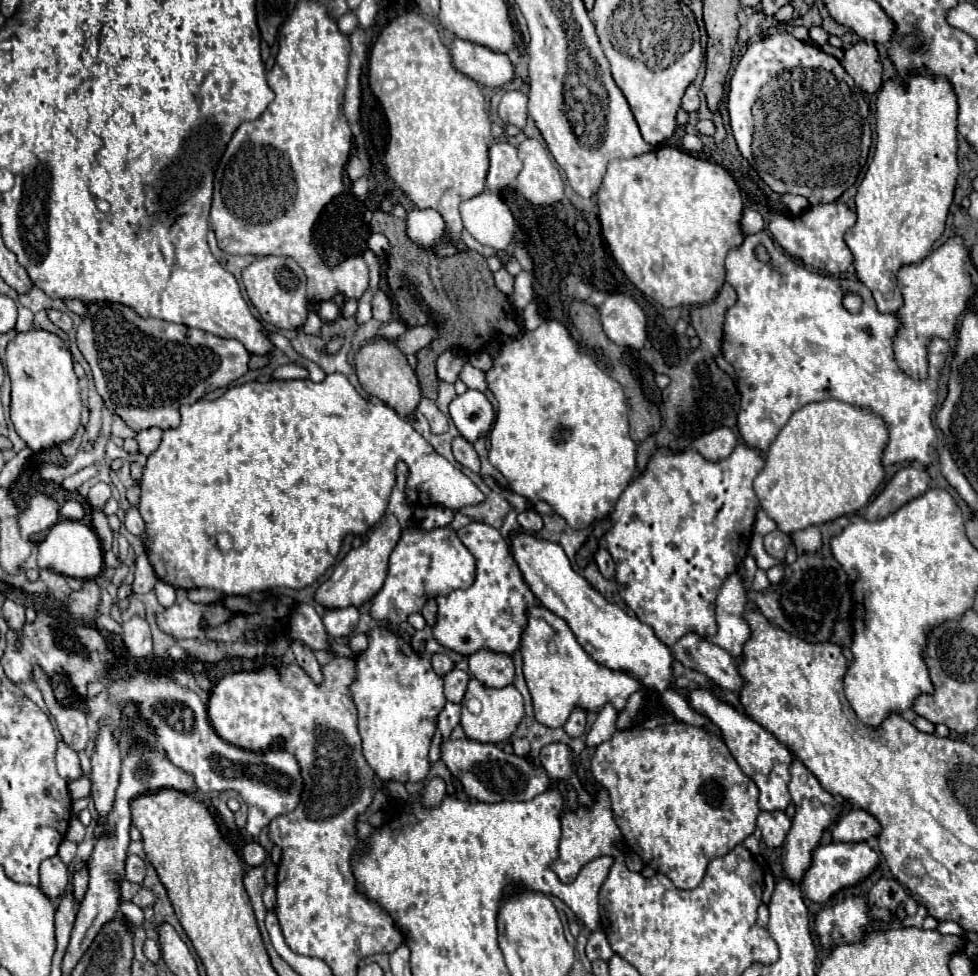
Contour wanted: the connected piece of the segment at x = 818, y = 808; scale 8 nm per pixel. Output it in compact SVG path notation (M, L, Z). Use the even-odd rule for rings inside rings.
M793 761L791 765L791 781L789 781L789 793L793 797L793 803L795 803L795 817L793 817L793 825L787 833L787 839L783 843L783 855L781 855L781 863L783 863L783 873L793 879L793 881L801 881L805 869L809 867L811 863L811 853L813 849L819 845L819 839L823 835L823 831L839 817L841 813L841 803L831 797L823 787L821 783L817 781L817 777L801 763L801 761ZM827 797L831 797L831 803L827 805Z

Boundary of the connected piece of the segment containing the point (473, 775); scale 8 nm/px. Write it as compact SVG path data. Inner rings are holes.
M445 739L441 745L441 759L449 771L463 783L469 797L483 803L499 801L531 801L539 793L551 789L551 779L541 765L535 765L519 755L507 755L493 743L479 743L471 739Z

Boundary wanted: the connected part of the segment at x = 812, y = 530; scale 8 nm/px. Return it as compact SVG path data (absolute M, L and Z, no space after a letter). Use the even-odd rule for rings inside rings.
M817 525L807 527L807 529L799 531L799 533L793 533L791 535L791 541L797 547L797 553L799 555L803 555L803 553L817 553L823 547L821 531L819 531Z

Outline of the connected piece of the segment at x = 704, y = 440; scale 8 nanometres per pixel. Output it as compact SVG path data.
M719 427L709 433L703 433L703 437L695 437L693 447L709 461L719 461L727 457L737 445L737 435L729 427Z

